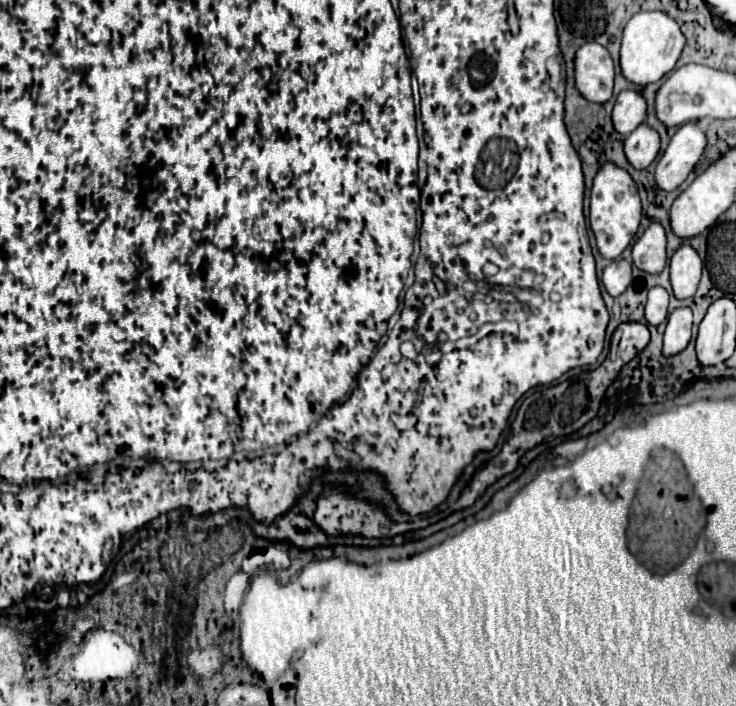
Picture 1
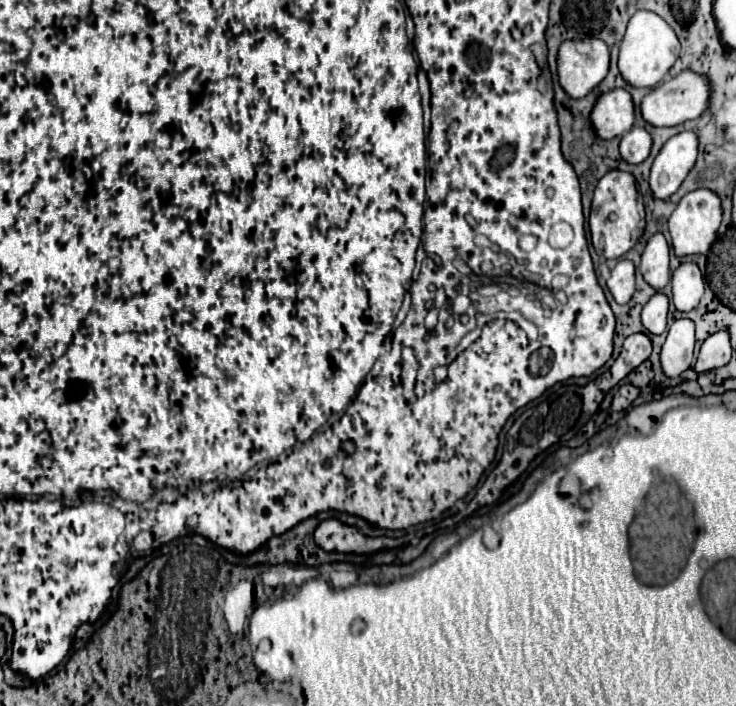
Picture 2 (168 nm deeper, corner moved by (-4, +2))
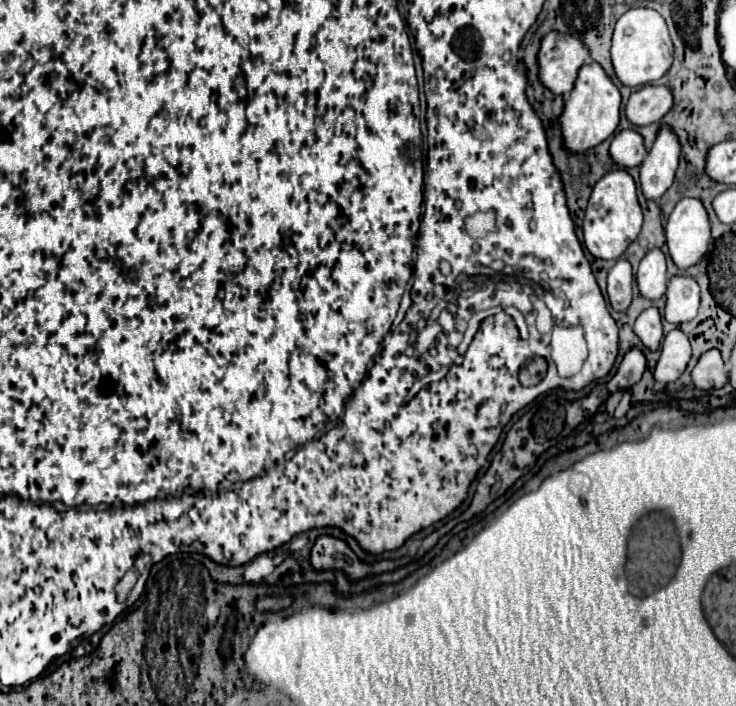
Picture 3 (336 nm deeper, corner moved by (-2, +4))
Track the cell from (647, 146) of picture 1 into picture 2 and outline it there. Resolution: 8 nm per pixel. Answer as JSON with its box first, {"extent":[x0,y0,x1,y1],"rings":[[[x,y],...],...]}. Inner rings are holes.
{"extent":[620,126,652,164],"rings":[[[634,126],[634,128],[630,128],[628,132],[622,134],[620,156],[628,164],[640,164],[640,162],[644,162],[648,158],[648,154],[650,154],[650,148],[652,148],[652,138],[640,126]]]}

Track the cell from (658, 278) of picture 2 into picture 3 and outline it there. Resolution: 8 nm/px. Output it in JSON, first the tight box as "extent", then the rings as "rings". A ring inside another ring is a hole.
{"extent":[636,248,668,300],"rings":[[[652,248],[640,260],[636,282],[644,298],[656,300],[666,292],[668,276],[666,276],[666,256],[660,248]]]}

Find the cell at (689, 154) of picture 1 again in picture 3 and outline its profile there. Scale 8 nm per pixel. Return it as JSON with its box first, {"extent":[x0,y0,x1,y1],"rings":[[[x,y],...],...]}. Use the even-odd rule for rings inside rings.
{"extent":[640,126,680,200],"rings":[[[662,126],[652,150],[640,166],[640,186],[648,200],[658,200],[672,186],[680,152],[678,136],[668,126]]]}

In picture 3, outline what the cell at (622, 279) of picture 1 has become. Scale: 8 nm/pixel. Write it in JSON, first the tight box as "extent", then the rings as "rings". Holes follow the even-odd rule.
{"extent":[608,260,634,312],"rings":[[[616,260],[608,272],[608,300],[614,310],[624,312],[633,299],[634,274],[628,260]]]}

